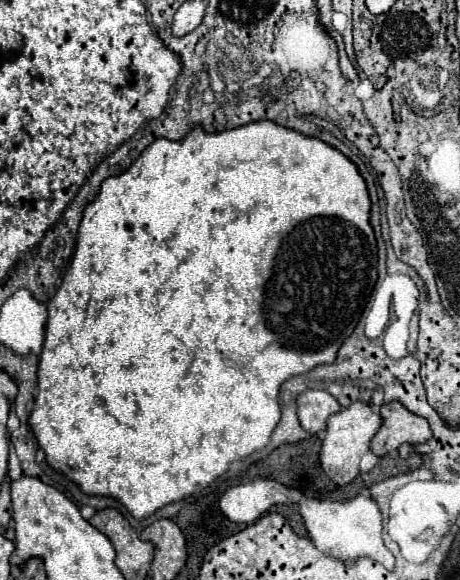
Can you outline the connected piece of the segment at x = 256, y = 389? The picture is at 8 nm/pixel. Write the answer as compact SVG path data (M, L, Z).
M254 121L236 129L228 129L222 133L212 133L208 135L202 127L194 127L194 131L190 131L182 141L170 141L170 139L156 139L146 151L142 151L142 155L132 163L132 167L122 173L120 177L110 177L102 183L100 193L96 195L94 203L90 203L84 209L84 217L78 229L78 241L76 241L76 251L74 257L70 261L70 269L64 275L64 281L58 289L58 293L50 299L48 303L48 321L46 321L46 339L44 339L44 347L40 353L40 361L38 361L38 393L36 393L36 401L34 401L34 411L30 415L30 427L32 433L38 441L38 445L42 447L42 451L46 453L46 463L62 473L66 479L70 479L72 483L76 483L82 493L86 495L100 495L100 497L112 497L116 501L120 501L134 519L146 519L152 513L156 513L160 507L186 499L192 493L202 491L204 487L208 487L214 479L218 479L220 475L224 475L230 467L232 461L240 461L248 455L252 455L258 449L264 449L270 441L270 435L274 431L274 427L280 421L280 405L278 405L278 391L280 385L290 377L290 375L302 375L312 371L318 365L324 363L332 363L336 359L338 347L344 343L344 339L354 331L362 309L366 307L366 303L370 301L370 295L374 291L376 279L378 279L378 271L376 271L376 241L374 241L374 231L370 227L370 197L366 191L366 183L360 177L356 165L352 161L348 161L340 151L336 151L334 147L326 145L320 139L314 137L306 137L298 131L280 127L272 121Z

